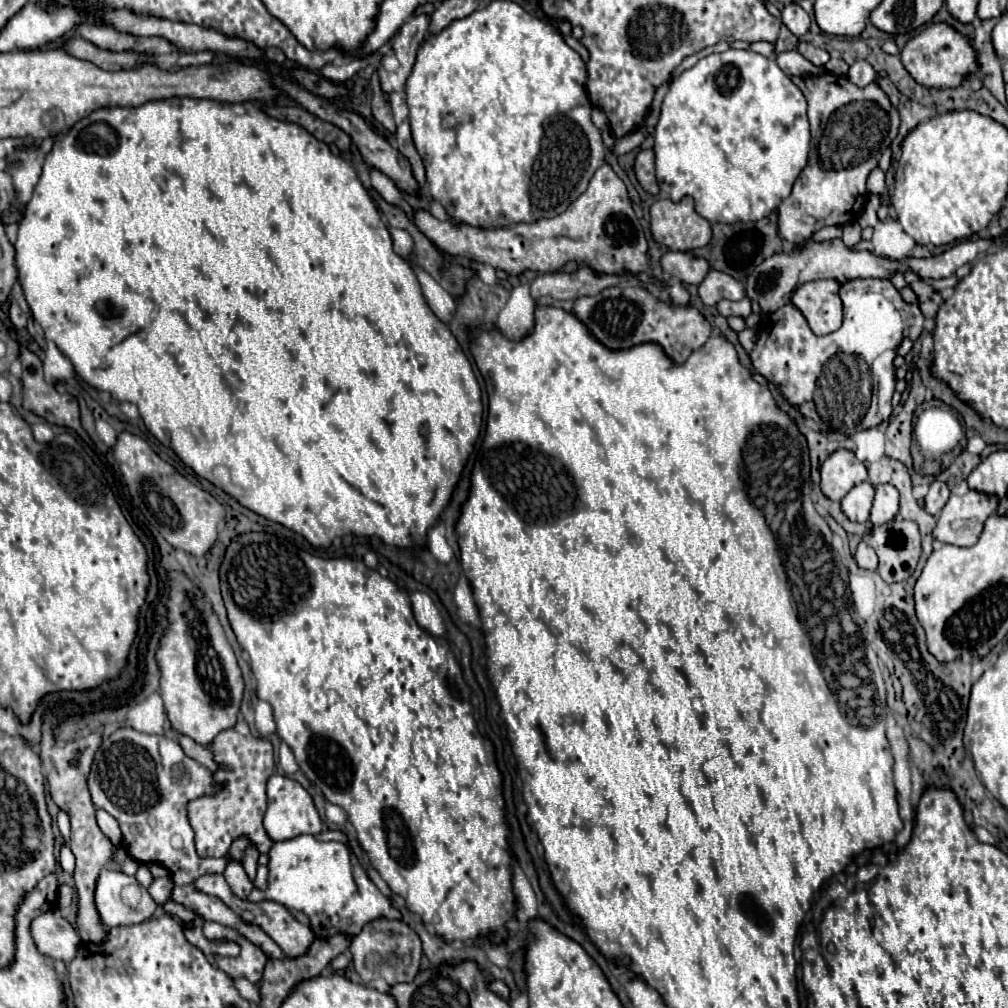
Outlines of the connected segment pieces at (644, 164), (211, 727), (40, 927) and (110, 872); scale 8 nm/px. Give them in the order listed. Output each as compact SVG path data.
M640 150L634 162L634 172L636 178L640 182L640 186L648 192L648 194L658 194L658 182L654 178L654 152L652 150Z
M172 574L168 598L172 624L156 652L162 670L160 696L172 728L194 742L208 746L220 732L234 728L240 718L244 696L242 672L218 616L212 612L212 606L204 600L202 592L184 574Z
M50 910L38 916L30 930L38 950L44 956L52 960L64 960L66 964L76 958L82 942L80 934L66 918L62 918L58 910Z
M104 868L100 872L94 900L106 930L116 926L134 926L154 916L158 904L152 900L152 896L142 884L138 884L136 906L124 900L124 890L132 884L136 886L138 880L134 876L126 876L118 868Z

